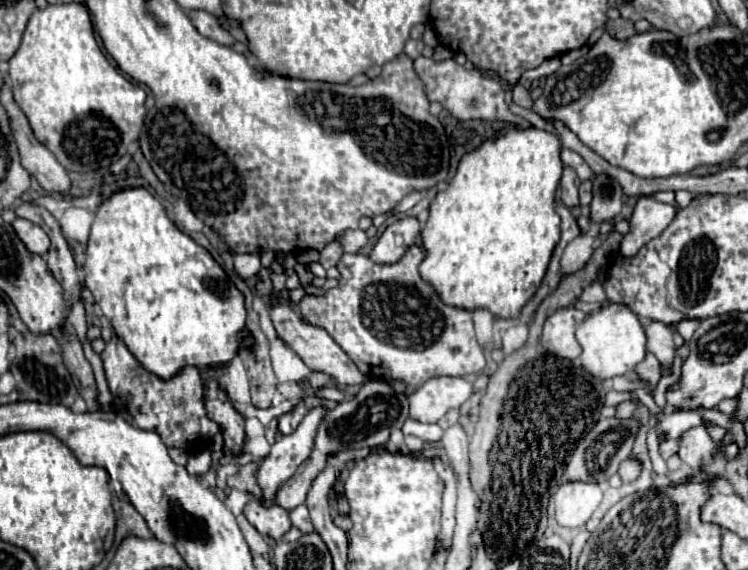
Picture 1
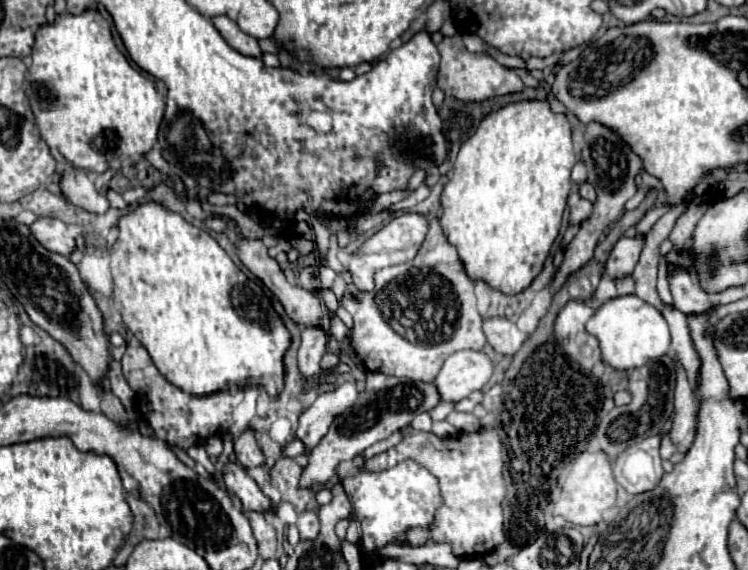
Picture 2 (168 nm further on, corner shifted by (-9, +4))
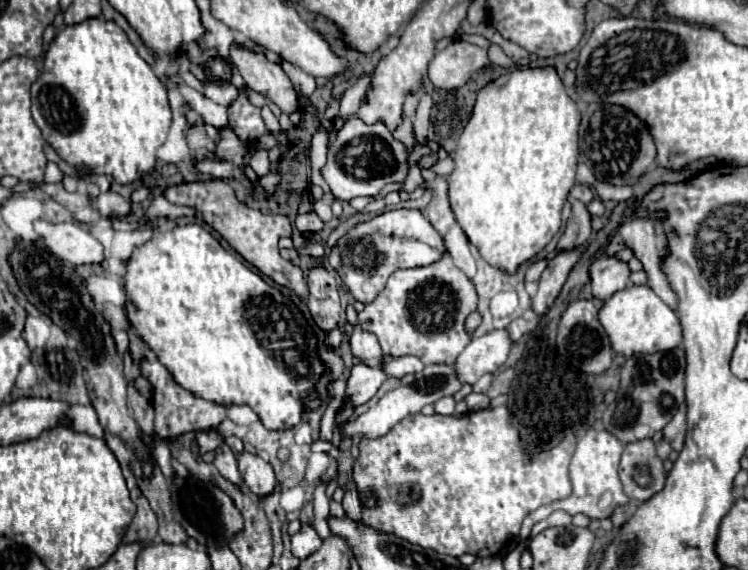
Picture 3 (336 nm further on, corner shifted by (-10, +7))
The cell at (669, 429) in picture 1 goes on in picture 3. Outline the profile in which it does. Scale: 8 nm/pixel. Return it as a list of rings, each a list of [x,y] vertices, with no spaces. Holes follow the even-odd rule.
[[[647,438],[647,440],[631,442],[625,446],[623,456],[621,456],[621,464],[619,464],[619,478],[621,478],[625,494],[631,500],[645,502],[653,494],[657,494],[665,484],[665,476],[667,474],[663,470],[663,462],[655,454],[655,442],[653,440]],[[637,474],[653,476],[653,484],[651,486],[639,486],[633,478]]]

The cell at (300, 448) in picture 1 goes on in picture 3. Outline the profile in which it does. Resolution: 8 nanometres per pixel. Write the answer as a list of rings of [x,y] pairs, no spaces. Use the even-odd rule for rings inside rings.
[[[361,362],[355,364],[351,376],[347,378],[343,408],[357,408],[369,402],[385,378],[385,372],[381,372],[379,368],[369,368]]]

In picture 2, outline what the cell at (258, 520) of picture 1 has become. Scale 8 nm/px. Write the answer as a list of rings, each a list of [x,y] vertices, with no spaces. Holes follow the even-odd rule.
[[[226,463],[222,469],[222,479],[226,483],[226,489],[242,501],[244,511],[266,511],[274,507],[240,463]]]

